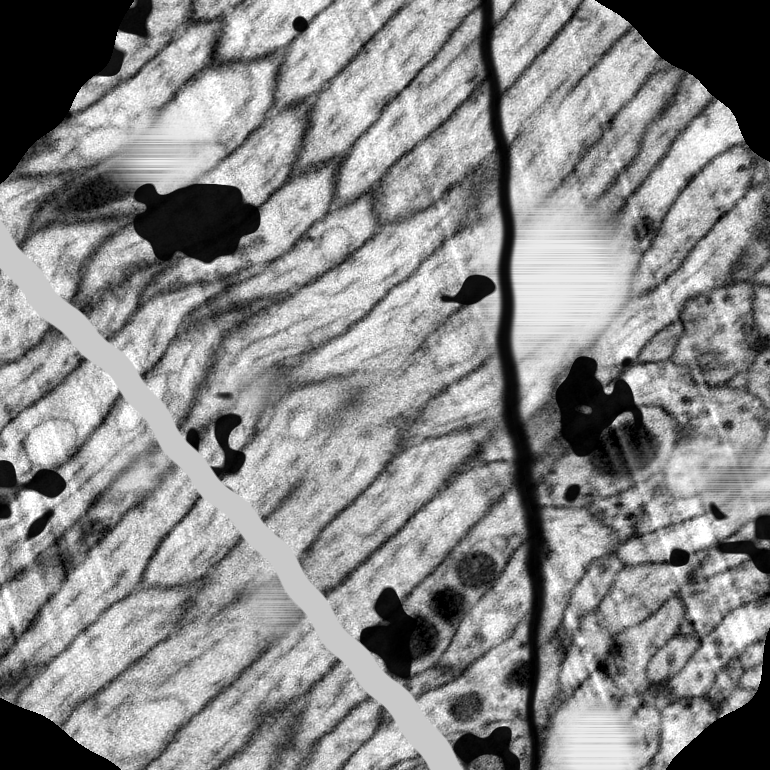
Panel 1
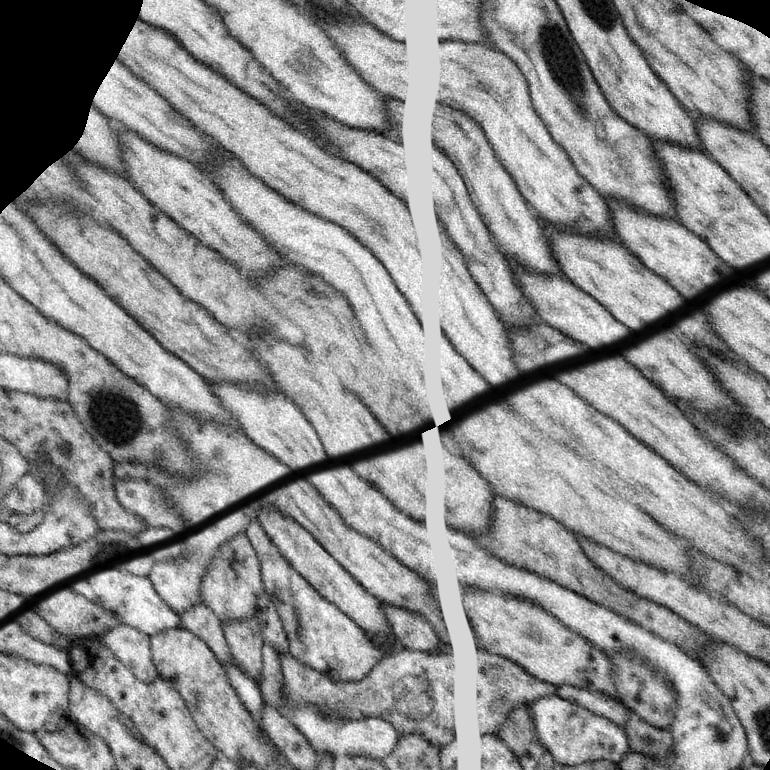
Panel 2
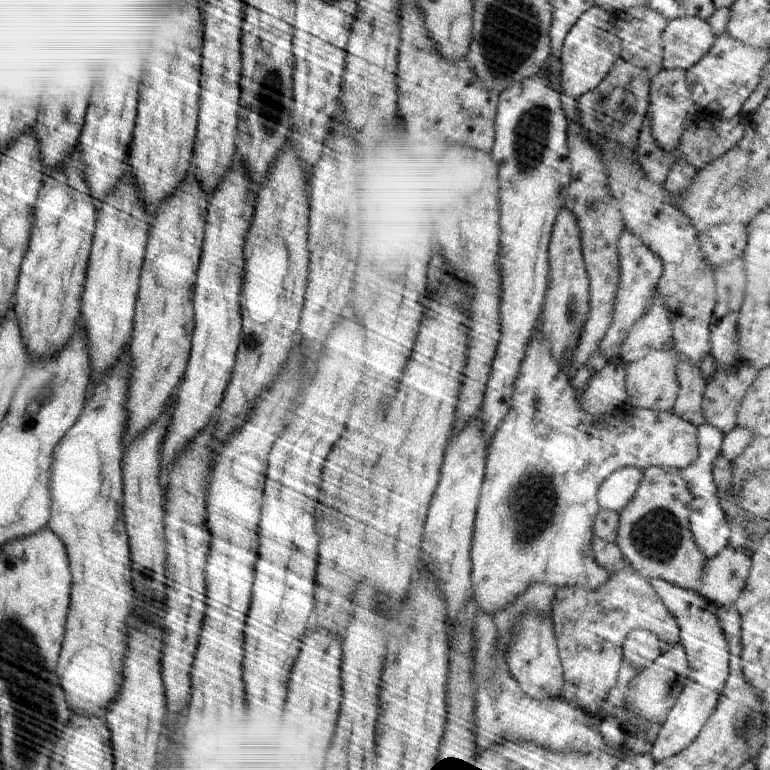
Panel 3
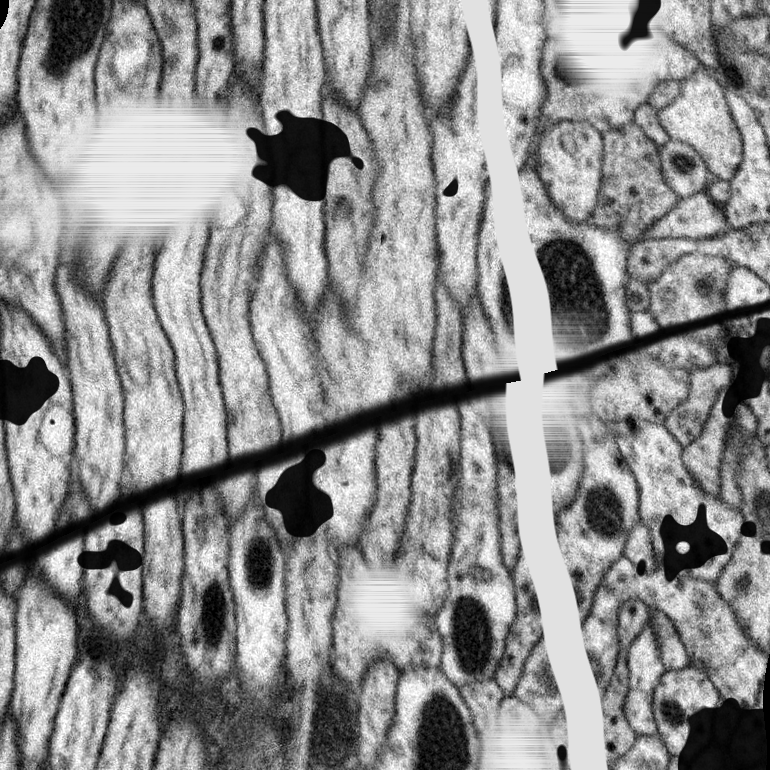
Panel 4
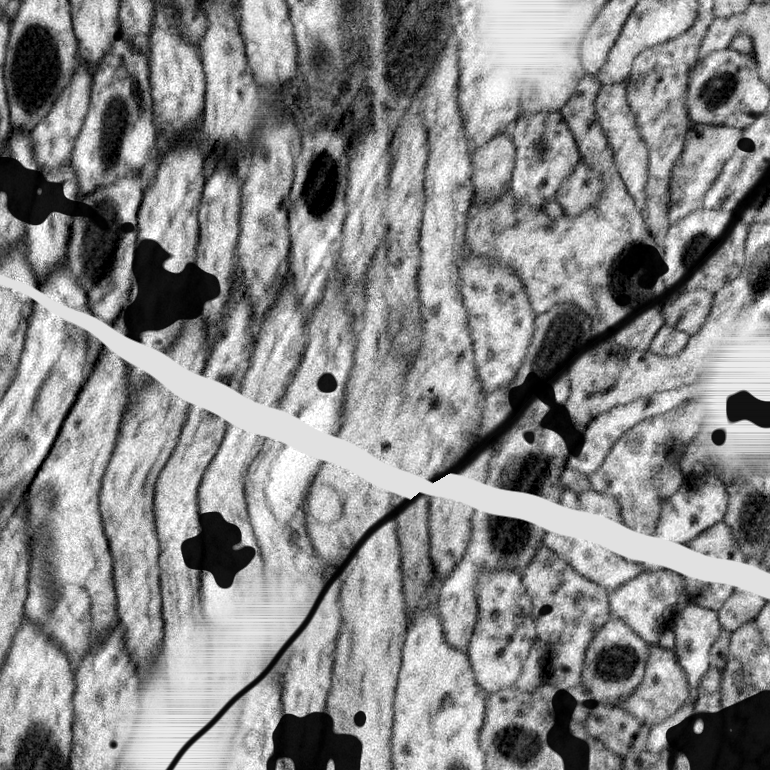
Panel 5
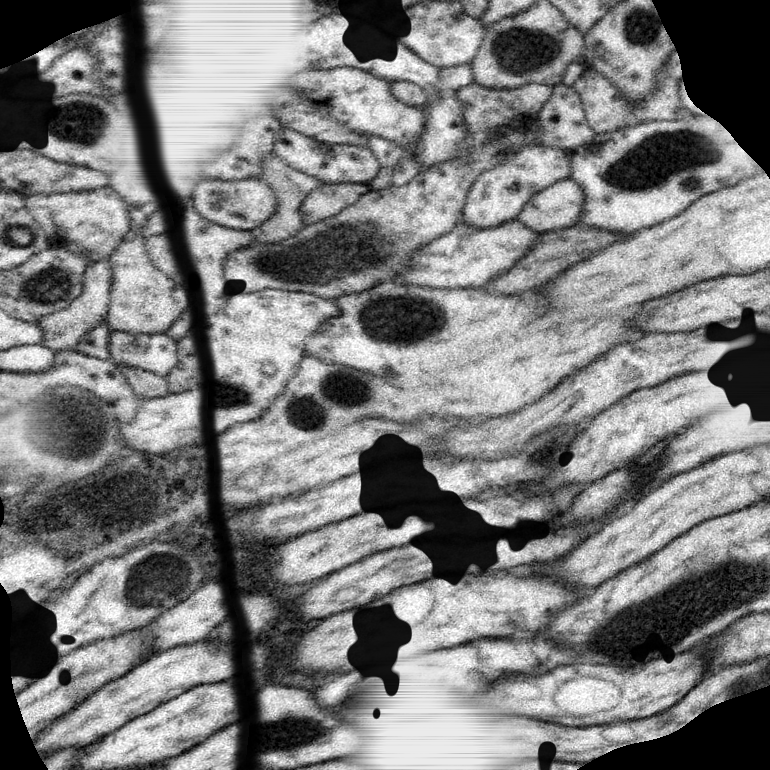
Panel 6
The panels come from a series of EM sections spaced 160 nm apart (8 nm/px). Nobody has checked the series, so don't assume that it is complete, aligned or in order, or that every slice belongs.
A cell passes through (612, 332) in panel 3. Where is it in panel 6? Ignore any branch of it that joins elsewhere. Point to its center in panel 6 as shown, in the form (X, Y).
(94, 219)

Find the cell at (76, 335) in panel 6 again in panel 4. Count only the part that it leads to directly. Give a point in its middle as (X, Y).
(717, 643)

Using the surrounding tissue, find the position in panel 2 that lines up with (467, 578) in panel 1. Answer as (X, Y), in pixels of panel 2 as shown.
(182, 466)

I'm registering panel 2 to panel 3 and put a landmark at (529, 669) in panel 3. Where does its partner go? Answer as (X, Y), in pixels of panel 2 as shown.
(60, 372)

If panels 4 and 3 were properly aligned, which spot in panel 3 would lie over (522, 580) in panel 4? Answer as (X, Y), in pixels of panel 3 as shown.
(570, 204)

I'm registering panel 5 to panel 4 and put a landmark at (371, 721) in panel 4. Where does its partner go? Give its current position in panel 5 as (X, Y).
(446, 33)

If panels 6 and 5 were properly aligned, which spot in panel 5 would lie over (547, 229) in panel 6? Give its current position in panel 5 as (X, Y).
(437, 614)

